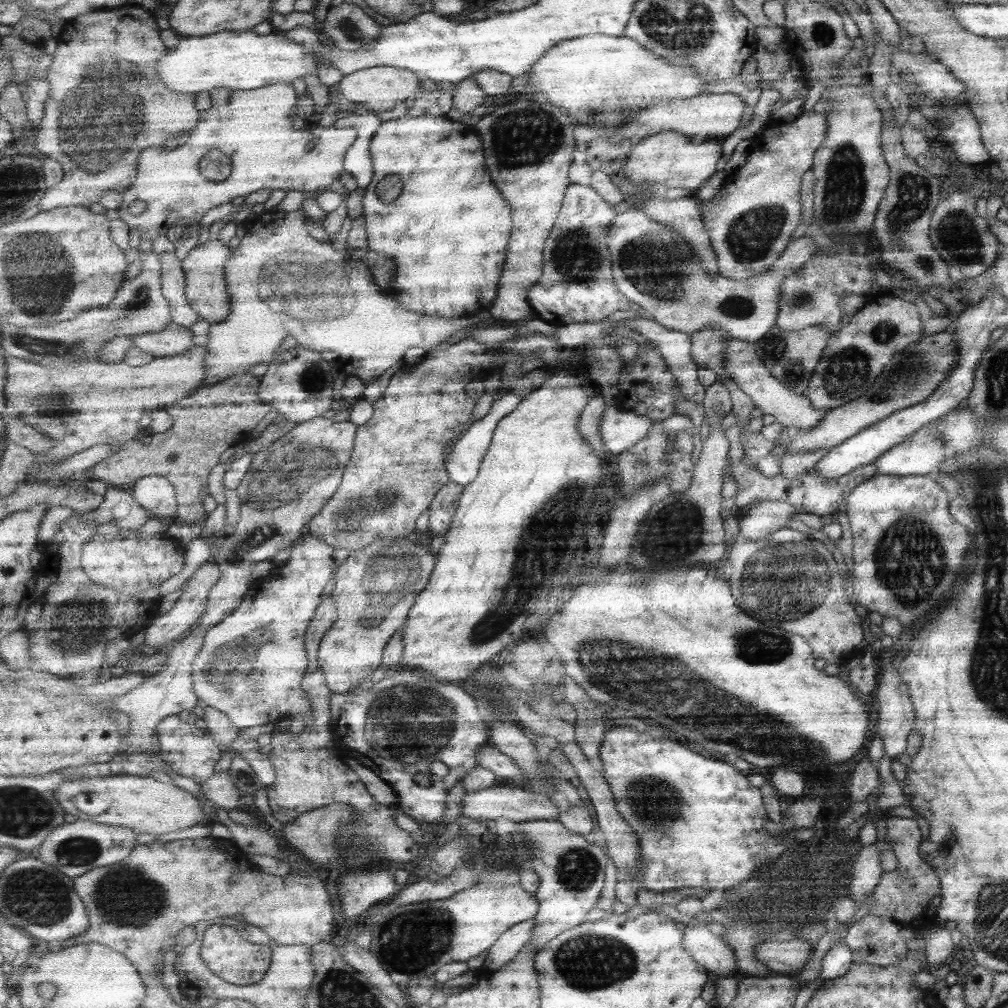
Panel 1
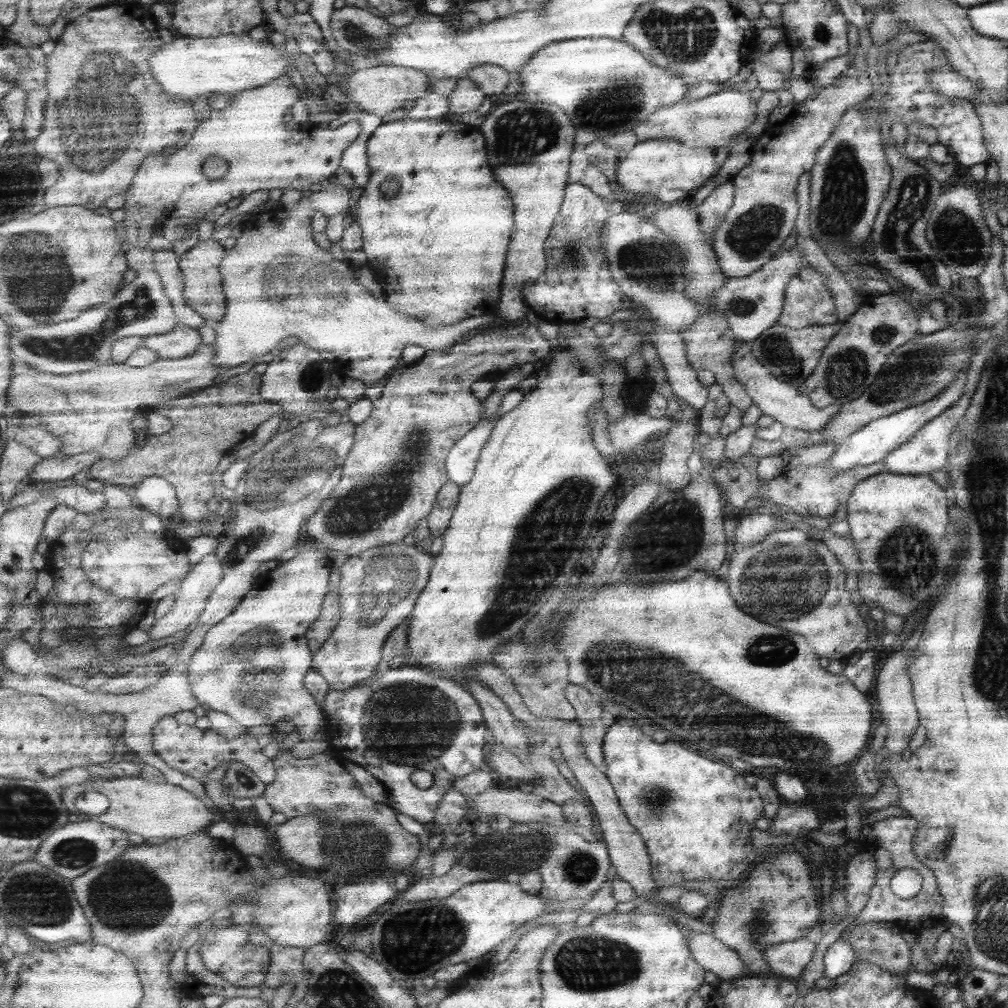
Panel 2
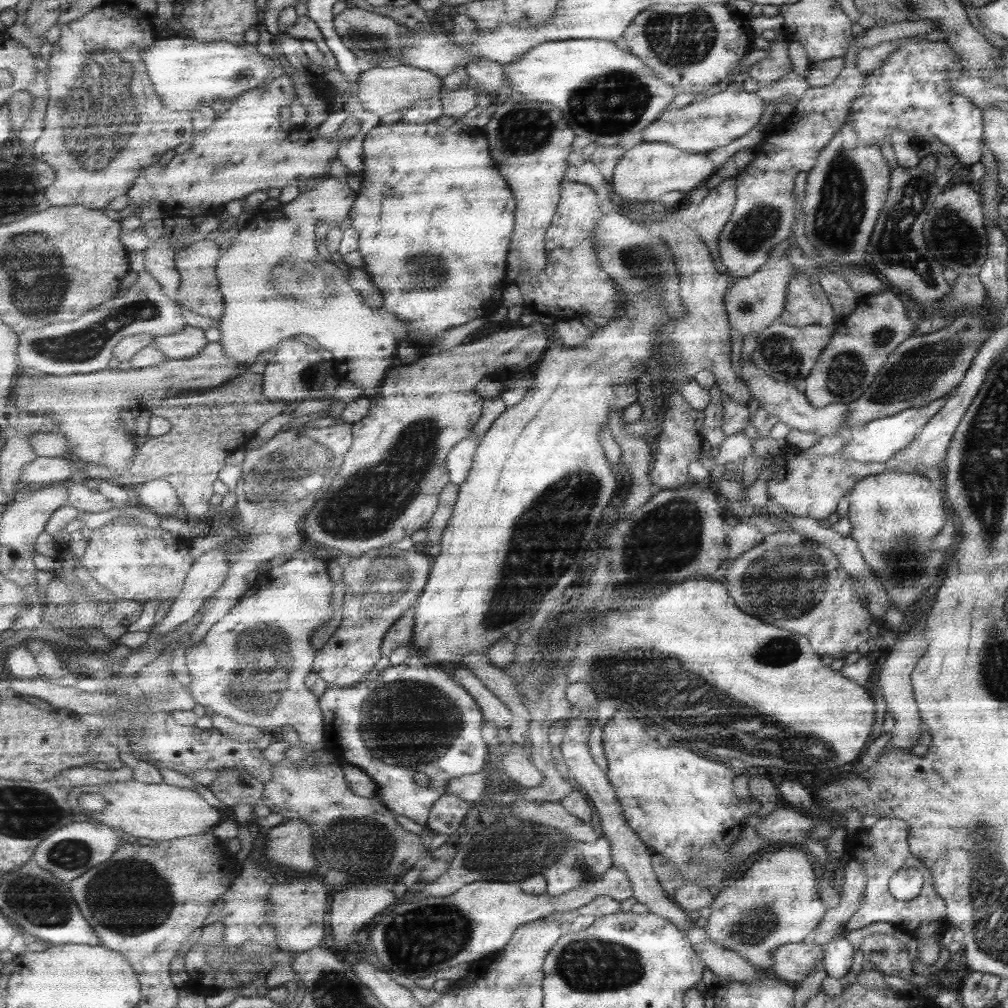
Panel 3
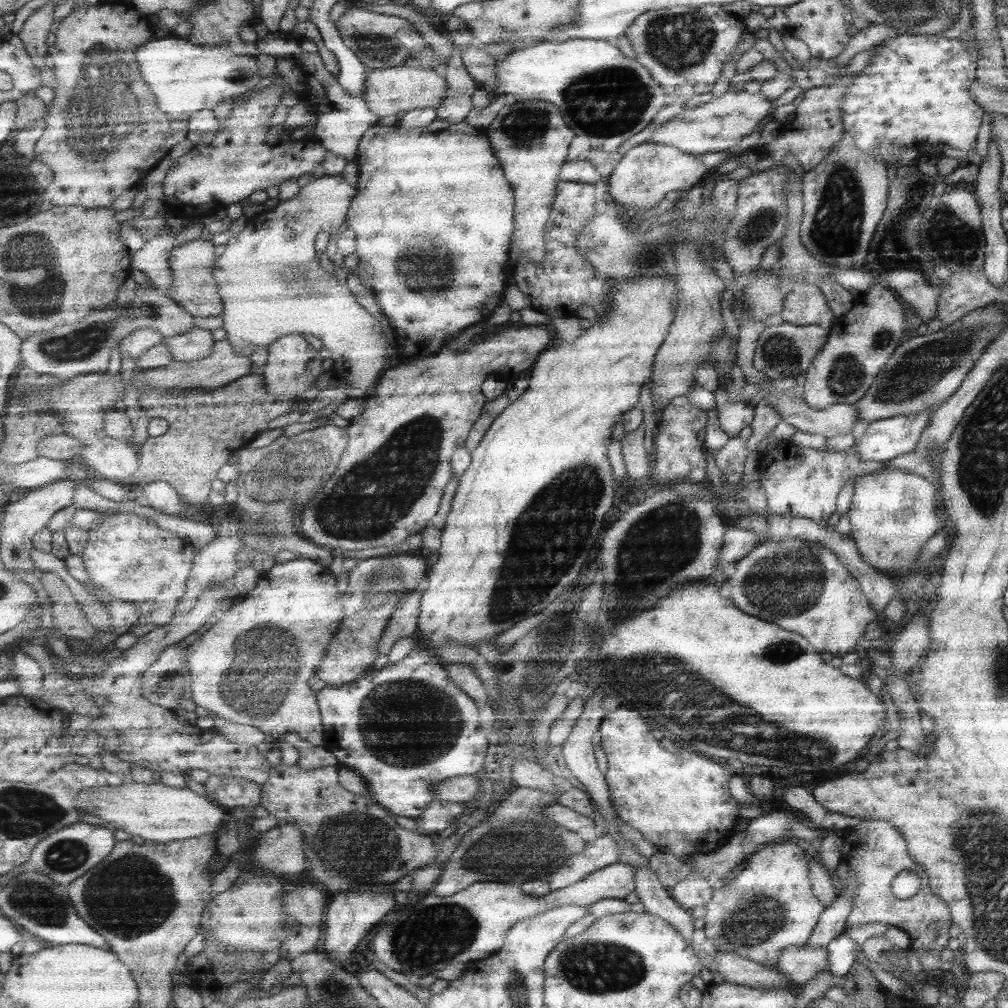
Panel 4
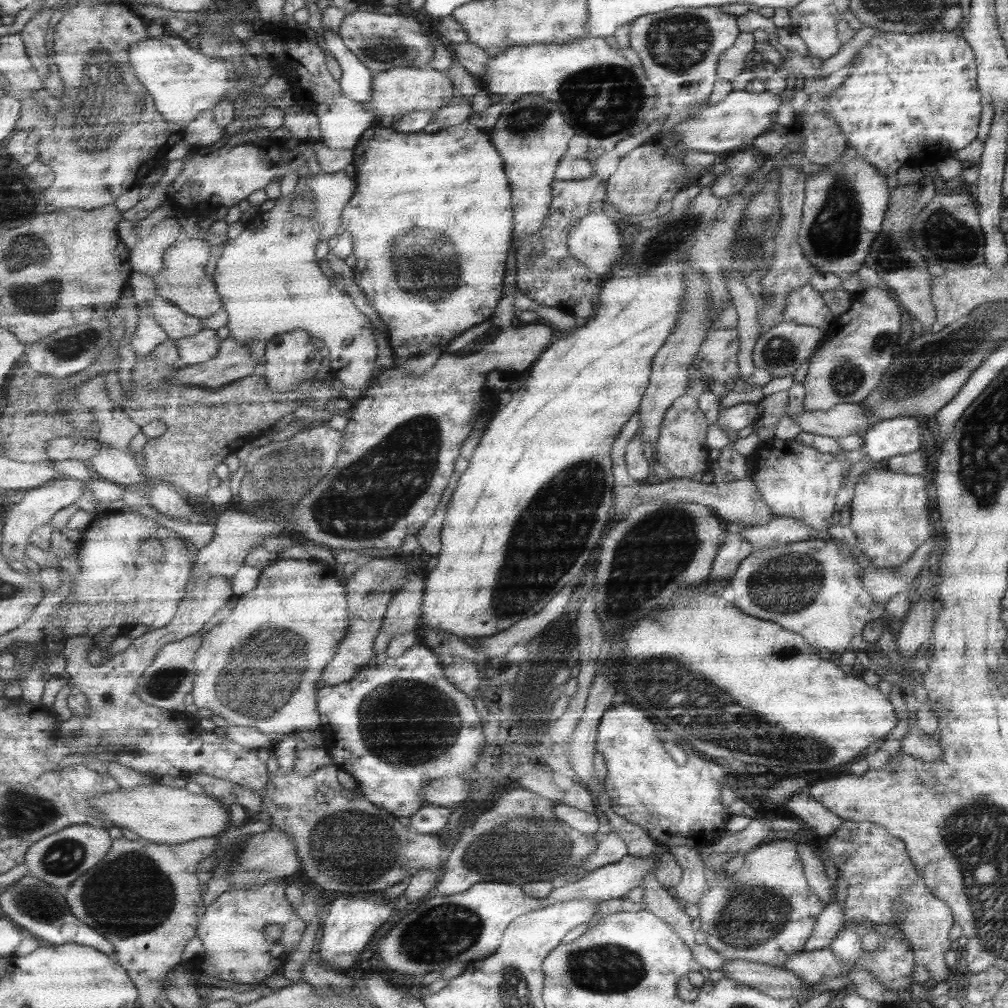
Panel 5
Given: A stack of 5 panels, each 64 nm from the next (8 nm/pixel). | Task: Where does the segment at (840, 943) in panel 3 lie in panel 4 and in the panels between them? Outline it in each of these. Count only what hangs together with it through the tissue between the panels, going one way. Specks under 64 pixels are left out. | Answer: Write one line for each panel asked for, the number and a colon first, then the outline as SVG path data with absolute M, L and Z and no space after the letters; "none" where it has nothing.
4: M847 934L831 940L825 946L825 950L827 950L827 972L831 972L835 978L845 978L855 960L865 962L861 948L857 948Z

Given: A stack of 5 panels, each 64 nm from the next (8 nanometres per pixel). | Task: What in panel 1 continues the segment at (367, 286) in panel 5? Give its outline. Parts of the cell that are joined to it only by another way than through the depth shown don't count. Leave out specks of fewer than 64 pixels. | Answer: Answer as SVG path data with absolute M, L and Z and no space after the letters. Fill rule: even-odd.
M441 114L403 116L399 120L383 122L371 144L375 178L367 188L363 210L367 218L369 250L387 254L397 262L395 288L401 292L401 304L407 310L425 312L429 316L467 318L489 310L499 298L499 278L507 258L507 244L511 238L511 208L497 186L491 182L485 168L481 136L467 124L447 120ZM385 176L401 176L405 182L403 194L393 204L381 202L377 184Z

